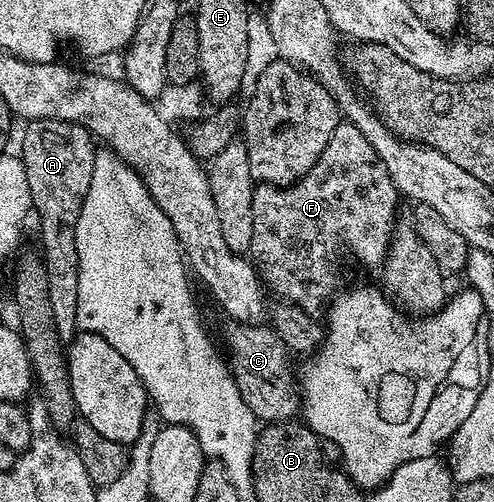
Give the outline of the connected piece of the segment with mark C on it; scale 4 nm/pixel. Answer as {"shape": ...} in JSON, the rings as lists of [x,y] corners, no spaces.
{"shape":[[[238,322],[229,327],[224,334],[229,354],[226,362],[252,415],[264,424],[283,424],[295,419],[301,413],[302,399],[294,370],[292,374],[293,359],[288,347],[282,344],[271,325]]]}

